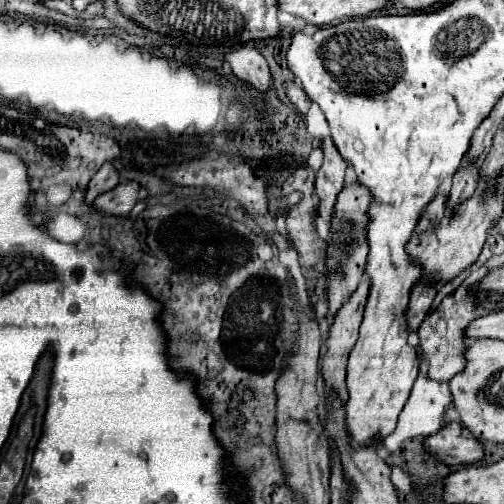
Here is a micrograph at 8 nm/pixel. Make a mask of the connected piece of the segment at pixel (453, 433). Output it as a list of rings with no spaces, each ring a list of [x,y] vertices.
[[[449,422],[441,432],[425,440],[429,448],[445,464],[473,464],[485,456],[485,448],[477,438],[463,436],[459,422]]]

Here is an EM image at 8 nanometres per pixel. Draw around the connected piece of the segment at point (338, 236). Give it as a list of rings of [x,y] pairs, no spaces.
[[[345,184],[341,190],[341,196],[337,198],[337,208],[333,216],[333,224],[329,230],[331,236],[331,248],[329,248],[329,270],[333,270],[337,260],[337,274],[329,274],[329,312],[337,312],[343,296],[353,294],[365,268],[365,260],[369,254],[369,246],[365,242],[365,212],[369,210],[369,192],[361,188],[361,184]]]

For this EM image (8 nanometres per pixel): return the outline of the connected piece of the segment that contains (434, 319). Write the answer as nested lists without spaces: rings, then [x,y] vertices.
[[[465,286],[467,294],[461,302],[455,302],[455,296],[449,294],[443,298],[443,302],[437,306],[435,312],[421,324],[419,336],[421,336],[421,350],[423,356],[429,360],[429,378],[449,382],[457,372],[465,368],[465,350],[467,350],[467,326],[477,318],[477,302],[475,294],[469,286]]]

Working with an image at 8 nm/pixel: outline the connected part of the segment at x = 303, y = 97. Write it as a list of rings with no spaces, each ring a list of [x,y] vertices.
[[[291,80],[291,82],[285,84],[285,94],[287,94],[287,98],[291,100],[291,104],[301,114],[307,114],[307,110],[309,110],[309,98],[307,98],[307,94],[301,90],[301,86],[295,80]]]

